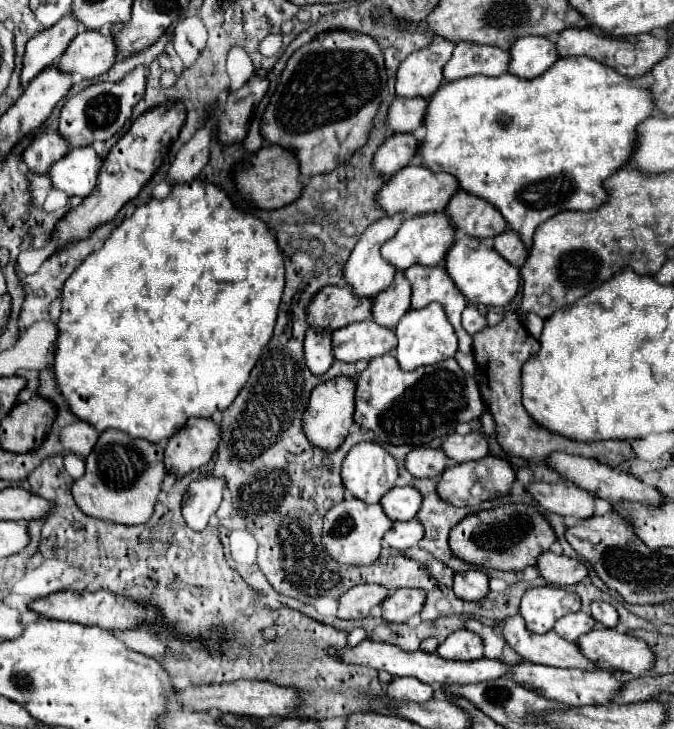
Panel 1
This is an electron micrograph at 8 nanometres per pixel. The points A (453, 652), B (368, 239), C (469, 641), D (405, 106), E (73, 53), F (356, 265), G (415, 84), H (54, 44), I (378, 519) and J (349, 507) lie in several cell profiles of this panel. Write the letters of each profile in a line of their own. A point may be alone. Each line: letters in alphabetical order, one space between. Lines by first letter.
A C
B F
D
E
G
H
I J

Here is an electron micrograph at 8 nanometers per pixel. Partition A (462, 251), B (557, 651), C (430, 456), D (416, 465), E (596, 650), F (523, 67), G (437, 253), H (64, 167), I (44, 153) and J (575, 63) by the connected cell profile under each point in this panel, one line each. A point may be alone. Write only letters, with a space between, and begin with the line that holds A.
A
B
C D
E
F
G
H
I
J

